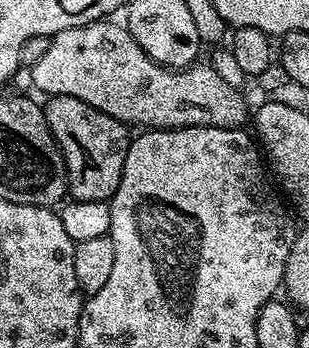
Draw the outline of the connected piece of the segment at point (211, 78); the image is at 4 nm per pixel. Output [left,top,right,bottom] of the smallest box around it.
[28,21,248,129]

